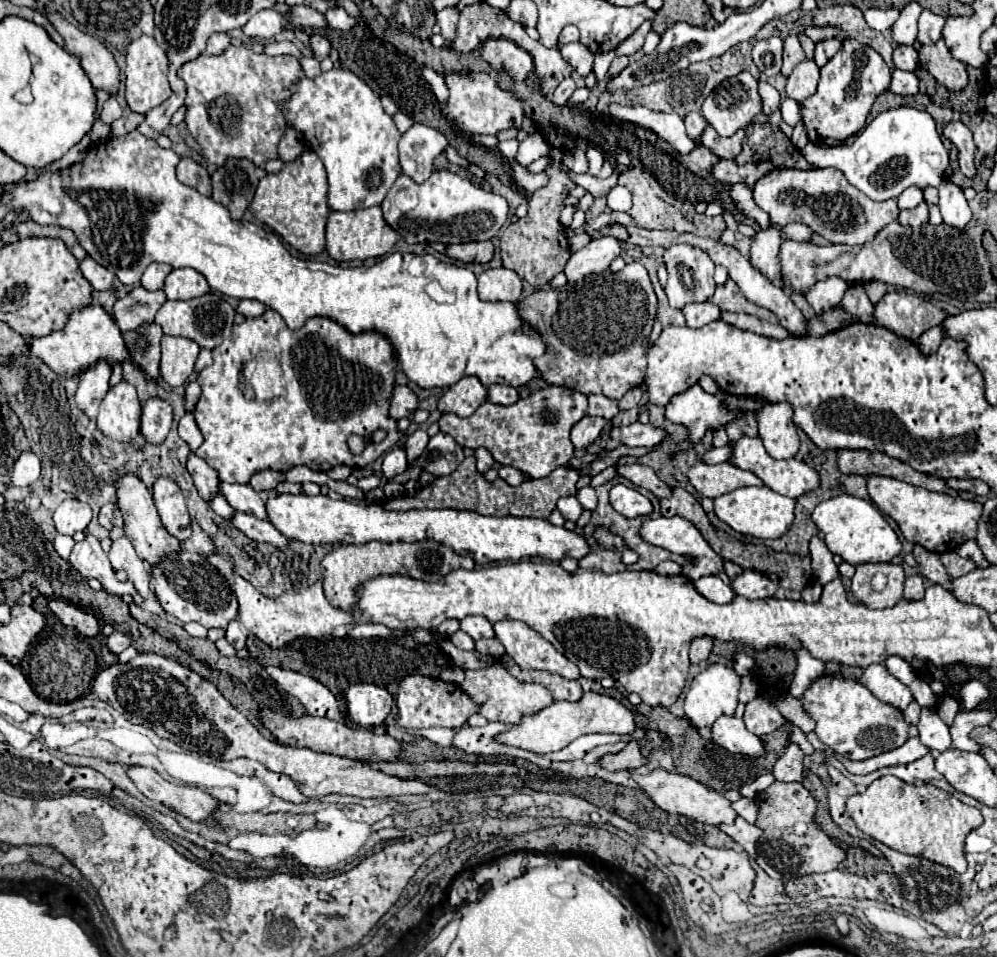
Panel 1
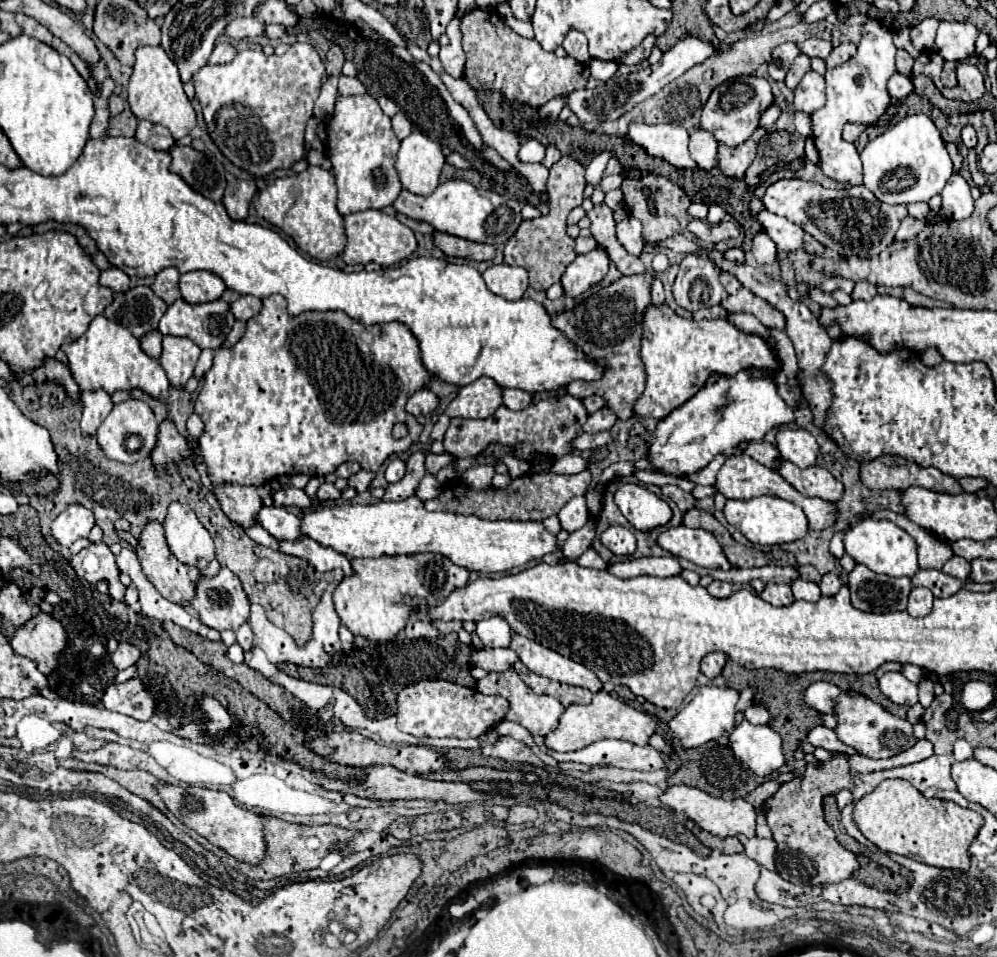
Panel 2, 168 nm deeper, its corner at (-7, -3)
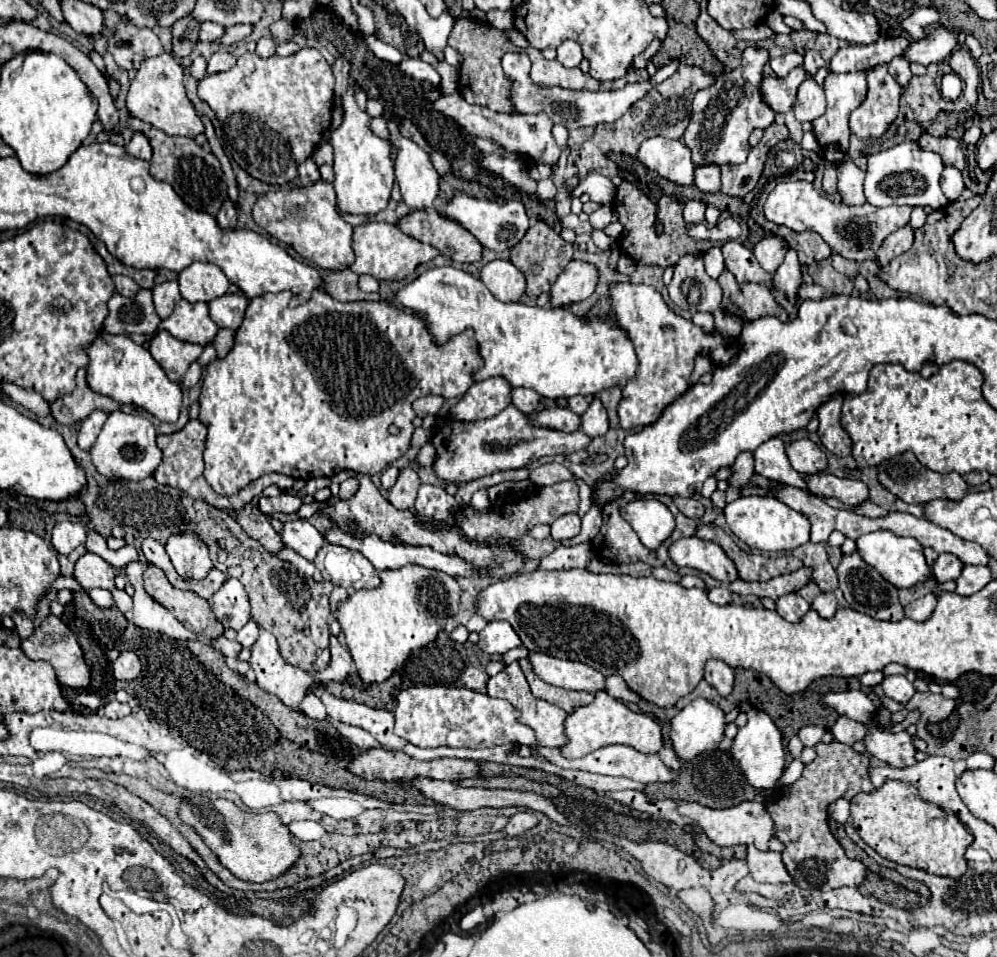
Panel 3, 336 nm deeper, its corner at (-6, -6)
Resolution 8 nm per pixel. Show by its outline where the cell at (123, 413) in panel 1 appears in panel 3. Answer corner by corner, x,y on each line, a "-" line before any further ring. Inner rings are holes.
123,411
109,413
97,441
91,447
91,459
95,469
101,475
115,477
115,479
127,479
127,481
141,481
155,473
159,467
163,453
155,443
153,423
143,415
129,415

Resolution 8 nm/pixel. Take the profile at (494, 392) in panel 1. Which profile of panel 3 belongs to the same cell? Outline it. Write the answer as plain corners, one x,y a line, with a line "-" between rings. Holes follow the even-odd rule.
517,387
513,389
513,405
519,409
519,411
525,411
525,413
533,413
539,405
539,399
541,395
533,389
527,389
527,387

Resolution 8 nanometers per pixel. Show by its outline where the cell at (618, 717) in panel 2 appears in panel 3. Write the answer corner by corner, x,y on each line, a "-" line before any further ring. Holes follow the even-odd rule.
597,691
595,693
595,701
585,705
585,707
577,707
565,721
565,733
569,737
569,743
565,747
561,747
563,757
567,759
575,759
575,757
585,757
601,747
607,745
629,745
641,753
647,755
655,755
659,753
659,749
663,747
663,737
661,737
661,727
659,723
645,715
645,713
635,713
629,707
625,707
621,701
613,699
611,695
607,695
605,691

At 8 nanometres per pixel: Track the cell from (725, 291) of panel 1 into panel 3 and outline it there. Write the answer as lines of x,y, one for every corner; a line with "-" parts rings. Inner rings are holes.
723,271
717,279
723,289
723,309
731,315
737,315
743,321
753,321
759,317
777,317
787,321
787,311
775,301
773,291
759,283
739,285
729,271

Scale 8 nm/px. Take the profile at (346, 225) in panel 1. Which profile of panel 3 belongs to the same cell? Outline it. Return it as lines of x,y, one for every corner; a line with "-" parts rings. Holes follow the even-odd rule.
369,223
359,225
353,231
353,251
355,251
355,263
351,265
351,271
357,275
369,273
379,281
401,281
409,277
415,267
421,263
427,263
439,255
439,251
431,245
425,245
405,233
401,233
391,223

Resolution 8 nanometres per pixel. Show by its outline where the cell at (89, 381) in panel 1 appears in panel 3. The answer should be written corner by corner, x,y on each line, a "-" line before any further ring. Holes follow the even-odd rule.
93,411
83,423
81,423
81,431
79,431
79,447
89,451
91,445
95,443
103,423
107,419
107,413
105,411

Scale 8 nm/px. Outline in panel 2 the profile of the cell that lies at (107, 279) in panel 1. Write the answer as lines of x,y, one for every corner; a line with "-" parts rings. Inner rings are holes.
108,268
100,274
100,284
110,288
112,292
126,292
130,286
130,278
118,268

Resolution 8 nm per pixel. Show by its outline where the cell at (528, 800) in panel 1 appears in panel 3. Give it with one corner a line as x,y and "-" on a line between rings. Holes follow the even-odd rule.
521,811
521,813
517,813
517,815
513,815
513,817
509,819
505,831
507,831
507,835
511,835
511,837
519,837
519,835
523,835
525,831
533,829
535,825
537,825
535,813
533,813
533,811

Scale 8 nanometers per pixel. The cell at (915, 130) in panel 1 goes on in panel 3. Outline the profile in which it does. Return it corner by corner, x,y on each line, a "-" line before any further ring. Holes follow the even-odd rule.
903,141
885,151
869,155
867,177
865,177
865,197
871,205
889,207
889,205
919,205
943,209
949,201
939,187
943,161
937,153
921,151
915,141

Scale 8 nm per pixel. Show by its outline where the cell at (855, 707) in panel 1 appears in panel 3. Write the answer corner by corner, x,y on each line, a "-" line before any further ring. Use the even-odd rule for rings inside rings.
871,729
863,741
871,755
889,763
891,767
911,767
917,763
917,749
907,731
887,733
883,729

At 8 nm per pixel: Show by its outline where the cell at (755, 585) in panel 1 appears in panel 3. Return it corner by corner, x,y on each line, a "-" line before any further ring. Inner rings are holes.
789,593
789,595
783,595
781,599
777,599
777,613
783,619
787,619
789,623
799,623
809,609
811,609
811,605
797,593

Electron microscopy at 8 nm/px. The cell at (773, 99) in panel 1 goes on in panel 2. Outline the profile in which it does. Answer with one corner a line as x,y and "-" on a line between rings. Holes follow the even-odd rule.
772,102
764,112
762,112
762,118
760,118
760,126
768,126
768,124
774,124
778,118
780,118
782,110
776,106
776,102

